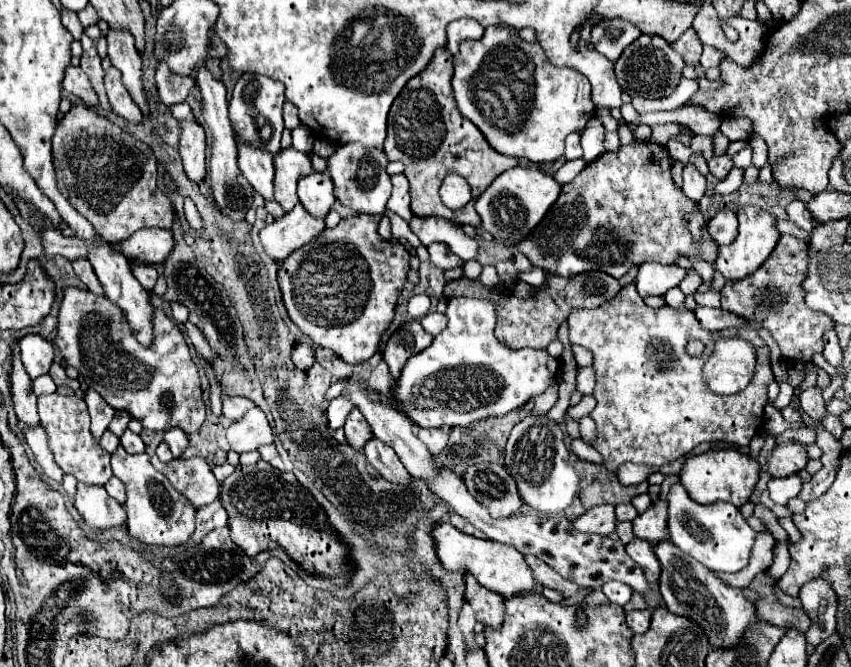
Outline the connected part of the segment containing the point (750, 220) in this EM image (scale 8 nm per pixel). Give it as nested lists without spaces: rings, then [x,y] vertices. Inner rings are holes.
[[[744,206],[742,210],[738,210],[738,222],[740,222],[740,228],[738,228],[736,240],[728,246],[720,246],[718,260],[714,264],[716,270],[730,282],[742,280],[748,274],[752,274],[770,256],[770,252],[774,250],[778,236],[780,236],[776,230],[776,218],[770,216],[768,212],[762,212],[760,208]]]

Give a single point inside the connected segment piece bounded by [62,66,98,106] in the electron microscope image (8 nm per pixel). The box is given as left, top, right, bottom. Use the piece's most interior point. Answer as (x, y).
(75, 81)

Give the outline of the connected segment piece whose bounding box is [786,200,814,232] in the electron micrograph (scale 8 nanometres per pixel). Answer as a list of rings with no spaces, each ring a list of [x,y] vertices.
[[[798,200],[790,202],[790,204],[786,206],[786,212],[788,212],[790,220],[792,220],[798,228],[802,228],[802,230],[806,230],[806,232],[810,232],[810,230],[814,228],[814,222],[812,222],[810,214],[806,214],[806,204],[804,204],[804,202],[798,202]]]

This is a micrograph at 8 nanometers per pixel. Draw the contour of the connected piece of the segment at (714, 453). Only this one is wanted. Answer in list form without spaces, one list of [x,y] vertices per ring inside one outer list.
[[[708,450],[700,456],[690,456],[680,472],[680,482],[686,488],[688,496],[704,506],[714,502],[730,502],[734,506],[744,506],[750,500],[754,484],[758,482],[760,464],[749,455],[736,450]]]

